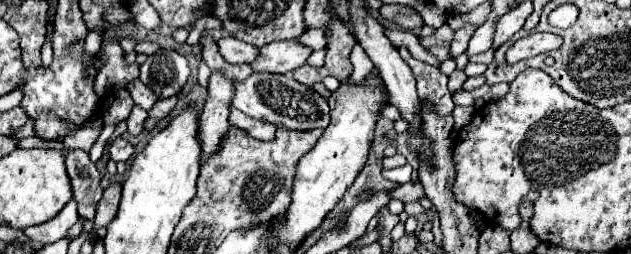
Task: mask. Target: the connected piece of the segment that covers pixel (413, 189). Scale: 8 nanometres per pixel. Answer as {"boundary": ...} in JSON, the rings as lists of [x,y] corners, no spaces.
{"boundary":[[[415,180],[415,182],[407,182],[407,184],[401,184],[397,190],[391,192],[391,198],[399,198],[403,200],[405,204],[407,202],[415,202],[415,200],[421,200],[425,196],[423,192],[423,186]]]}

